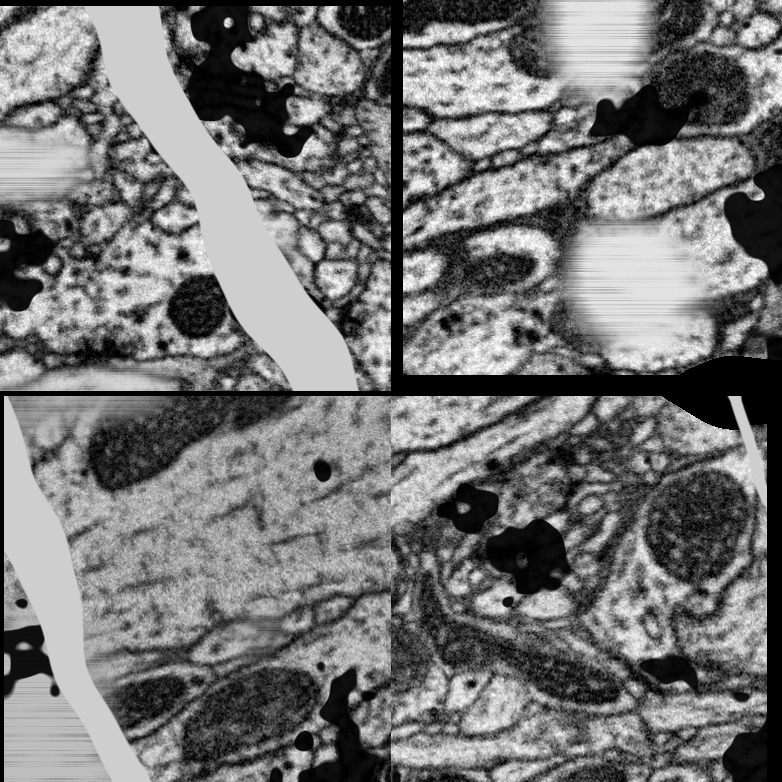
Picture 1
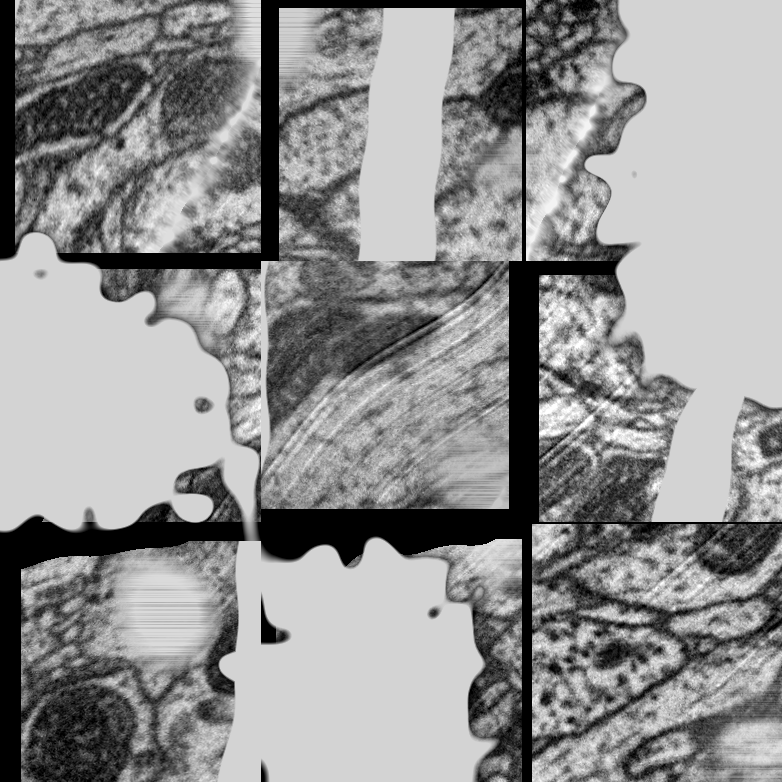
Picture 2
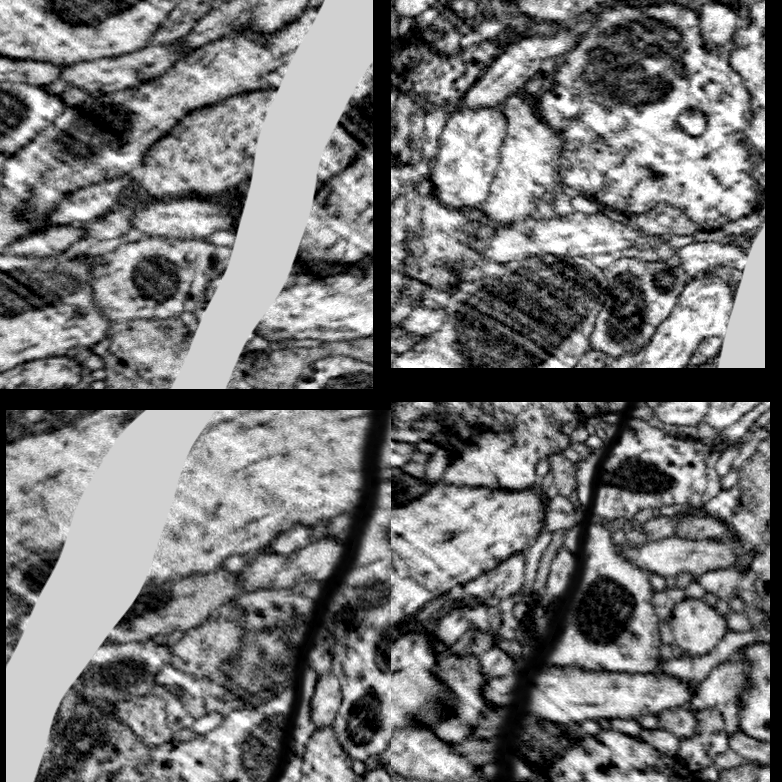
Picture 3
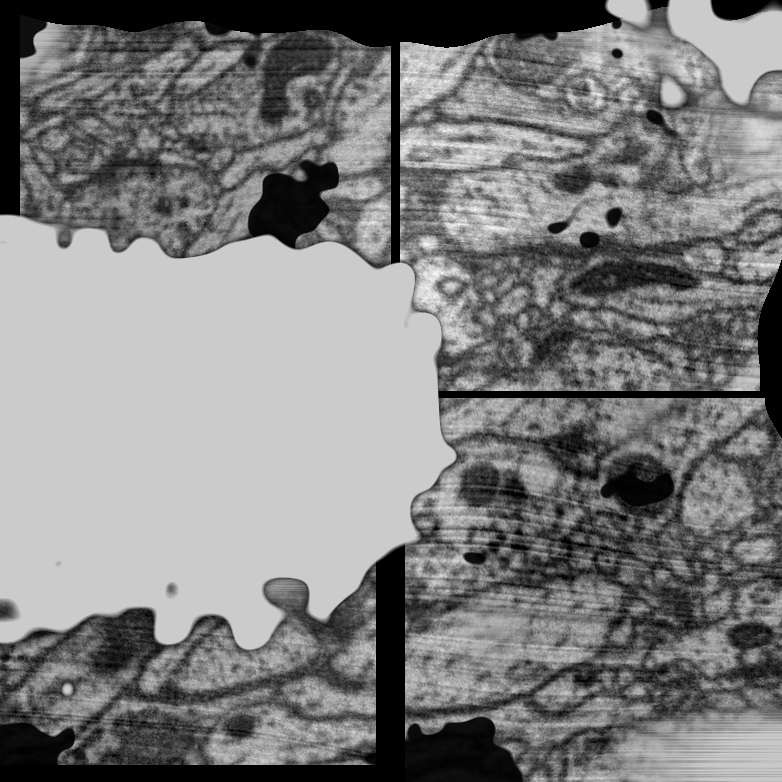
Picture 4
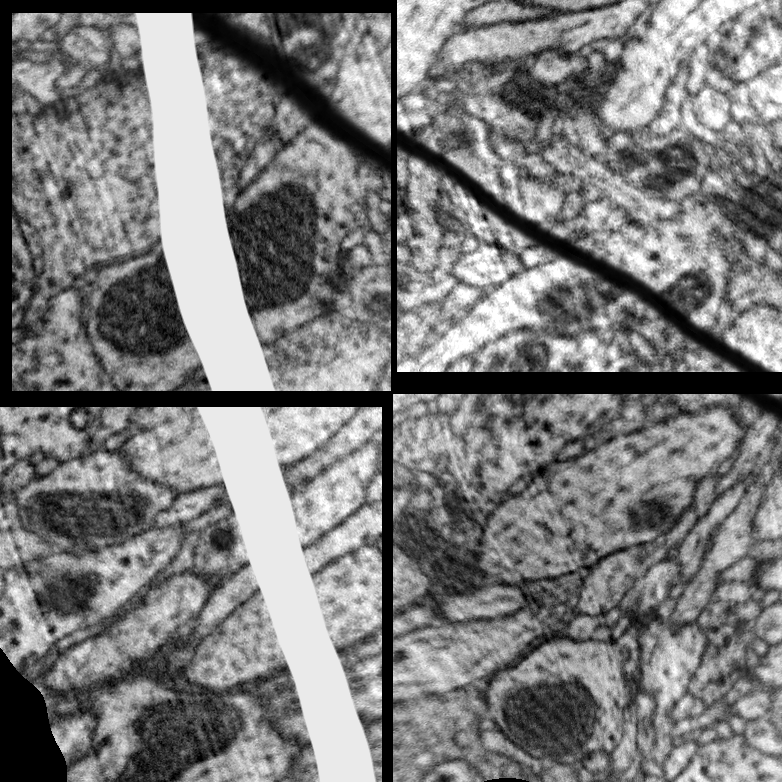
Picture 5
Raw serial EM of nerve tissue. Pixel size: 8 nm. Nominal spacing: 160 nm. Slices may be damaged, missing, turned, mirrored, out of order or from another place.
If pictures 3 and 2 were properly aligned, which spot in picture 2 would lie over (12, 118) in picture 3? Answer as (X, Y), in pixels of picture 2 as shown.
(654, 655)

